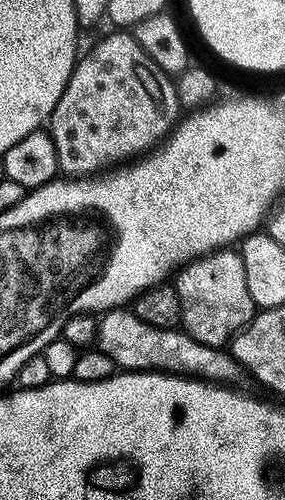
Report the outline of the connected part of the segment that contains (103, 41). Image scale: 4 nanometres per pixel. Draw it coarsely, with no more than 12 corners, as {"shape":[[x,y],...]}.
{"shape":[[127,31],[76,60],[49,118],[59,173],[150,153],[181,117]]}

